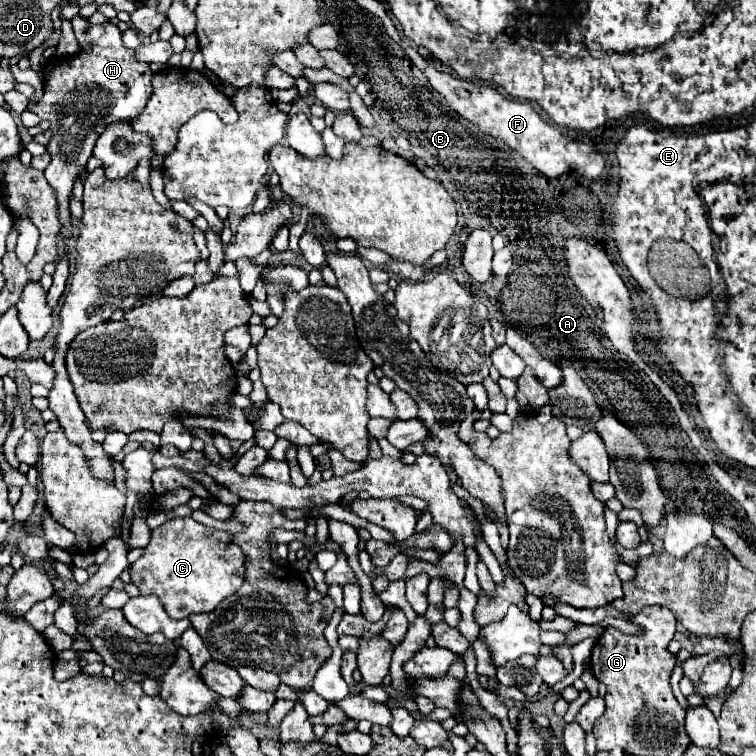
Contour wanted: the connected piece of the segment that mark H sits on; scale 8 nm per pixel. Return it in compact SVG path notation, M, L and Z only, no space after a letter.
M77 14L73 16L73 30L81 50L69 58L49 58L43 66L43 98L39 102L29 102L29 110L51 124L53 136L47 144L51 164L45 170L45 178L59 202L61 242L65 246L69 246L71 240L69 200L73 182L85 170L99 134L113 122L131 122L139 116L139 110L143 110L147 98L151 98L153 80L149 64L139 62L135 52L123 46L121 32L115 24L107 22L87 28L87 18Z

